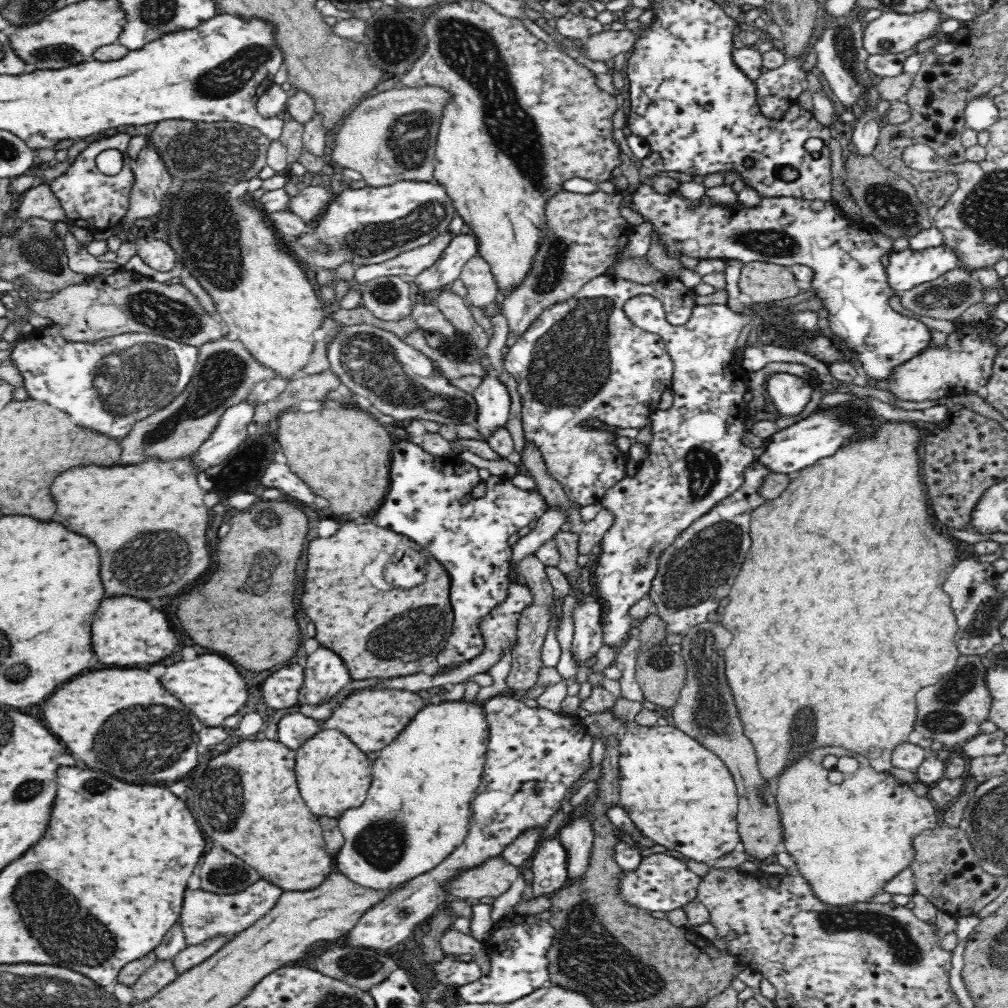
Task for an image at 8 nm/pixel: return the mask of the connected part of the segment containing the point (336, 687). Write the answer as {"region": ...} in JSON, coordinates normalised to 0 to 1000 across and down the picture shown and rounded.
{"region":[[[321,641],[304,651],[303,656],[303,674],[297,687],[297,696],[315,700],[350,675],[337,651]]]}

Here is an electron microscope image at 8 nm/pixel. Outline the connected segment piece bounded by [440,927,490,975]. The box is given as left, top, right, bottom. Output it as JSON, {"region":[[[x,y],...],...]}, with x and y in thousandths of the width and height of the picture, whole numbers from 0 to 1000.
{"region":[[[450,920],[440,926],[437,933],[437,939],[441,947],[466,946],[471,955],[476,959],[478,967],[484,965],[486,961],[485,948],[480,942],[479,937],[471,933],[468,927],[463,924],[456,925]]]}

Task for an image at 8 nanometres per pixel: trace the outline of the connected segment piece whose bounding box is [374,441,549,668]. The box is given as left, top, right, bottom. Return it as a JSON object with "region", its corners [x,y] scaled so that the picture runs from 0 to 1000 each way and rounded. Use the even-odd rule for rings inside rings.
{"region":[[[396,438],[388,449],[385,494],[371,512],[375,522],[405,532],[423,544],[443,565],[447,573],[445,594],[449,605],[449,622],[441,642],[433,653],[438,663],[448,663],[456,657],[466,656],[480,645],[480,632],[474,624],[474,617],[502,593],[504,579],[507,579],[507,573],[512,567],[508,554],[509,545],[504,541],[504,534],[518,524],[524,523],[527,518],[534,518],[545,504],[541,492],[536,490],[533,483],[519,486],[512,483],[506,474],[496,471],[486,471],[481,478],[477,478],[474,465],[460,458],[453,448],[431,452],[409,438]],[[475,479],[480,480],[482,490],[477,494],[469,494],[466,486]]]}

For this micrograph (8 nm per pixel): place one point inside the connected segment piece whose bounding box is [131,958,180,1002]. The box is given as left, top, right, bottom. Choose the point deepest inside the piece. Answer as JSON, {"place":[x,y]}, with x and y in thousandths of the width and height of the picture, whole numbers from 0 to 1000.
{"place":[162,964]}

